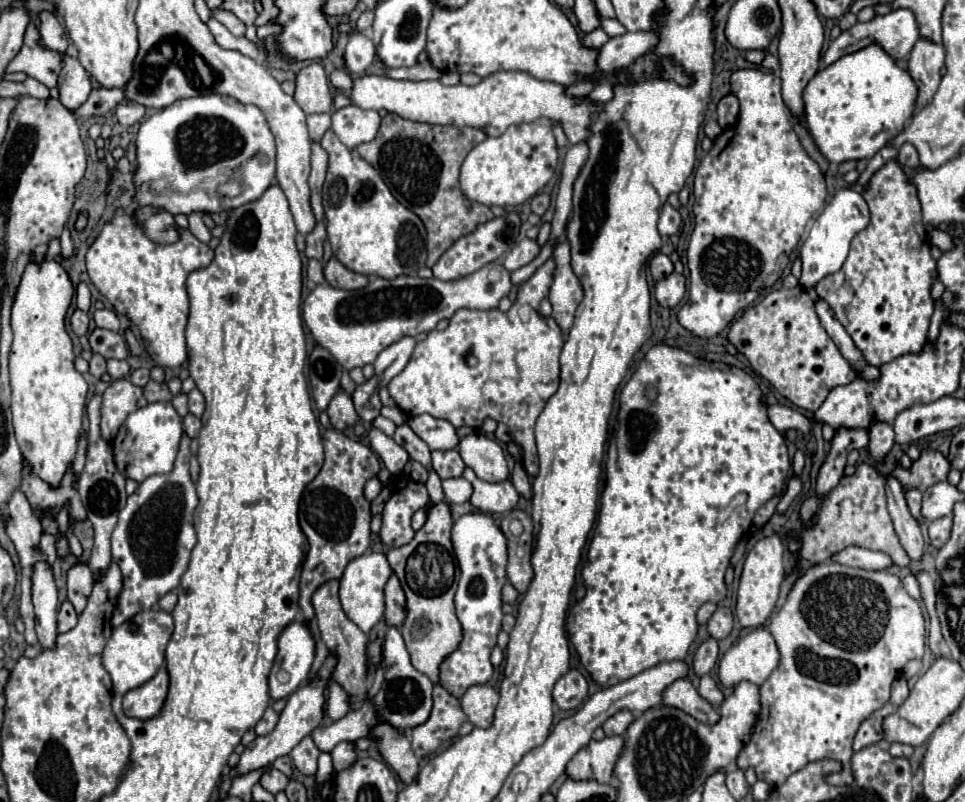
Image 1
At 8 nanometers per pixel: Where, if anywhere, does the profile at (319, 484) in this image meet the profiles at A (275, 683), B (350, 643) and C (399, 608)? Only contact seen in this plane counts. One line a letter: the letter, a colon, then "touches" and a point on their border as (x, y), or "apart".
A: touches (305, 621)
B: touches (313, 592)
C: apart

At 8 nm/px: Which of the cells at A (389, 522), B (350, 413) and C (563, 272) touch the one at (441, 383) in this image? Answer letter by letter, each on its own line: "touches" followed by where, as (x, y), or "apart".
A: apart
B: apart
C: touches (552, 276)

